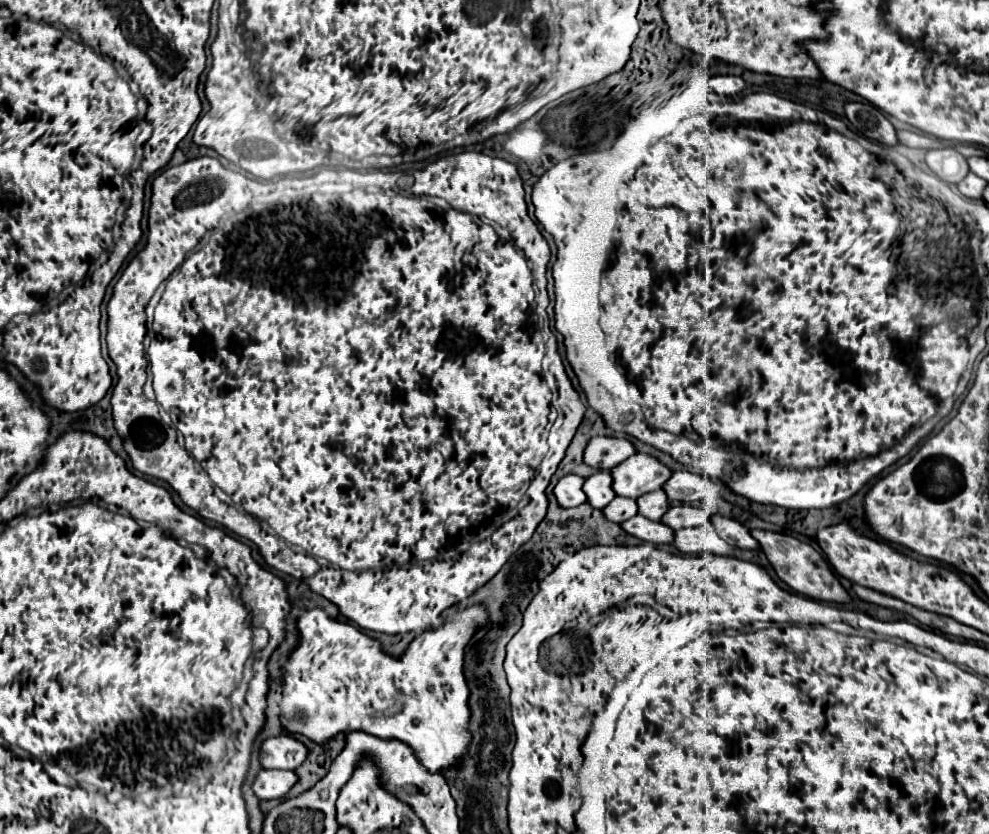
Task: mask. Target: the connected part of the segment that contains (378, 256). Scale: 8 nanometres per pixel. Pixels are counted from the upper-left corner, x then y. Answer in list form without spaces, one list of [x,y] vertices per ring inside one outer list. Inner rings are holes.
[[[465,150],[465,152],[459,152],[459,154],[443,156],[443,158],[435,160],[435,162],[431,162],[427,168],[411,170],[406,173],[409,172],[411,176],[415,178],[415,184],[407,190],[407,192],[409,192],[409,194],[407,194],[407,192],[399,192],[399,190],[397,190],[397,178],[400,178],[401,174],[403,174],[400,173],[400,171],[383,172],[382,170],[375,170],[360,172],[351,169],[341,169],[336,171],[331,168],[323,168],[322,173],[319,172],[314,176],[306,178],[285,176],[274,180],[254,180],[252,178],[247,178],[247,176],[241,174],[241,172],[233,172],[233,170],[225,168],[217,158],[209,158],[209,156],[195,158],[195,160],[189,160],[189,162],[185,162],[185,164],[167,168],[167,170],[163,170],[163,172],[153,180],[153,196],[151,196],[151,208],[149,208],[149,238],[147,238],[147,246],[145,246],[145,248],[129,262],[129,266],[123,270],[119,282],[117,282],[115,288],[113,288],[113,296],[111,296],[109,306],[107,306],[107,310],[109,310],[107,348],[109,348],[111,360],[113,360],[115,366],[117,366],[117,376],[119,376],[119,382],[117,382],[117,386],[113,388],[113,396],[111,396],[113,420],[115,420],[115,428],[117,428],[119,436],[121,436],[123,442],[125,442],[123,446],[125,446],[127,454],[129,454],[131,460],[133,460],[135,470],[139,470],[139,472],[143,472],[143,474],[149,474],[149,476],[155,476],[155,478],[159,478],[159,480],[169,482],[169,484],[179,492],[181,500],[183,500],[189,508],[193,508],[201,518],[213,520],[213,522],[217,522],[217,524],[229,528],[229,530],[235,532],[237,536],[243,536],[243,538],[255,542],[255,544],[259,546],[261,556],[265,558],[265,562],[267,562],[271,568],[275,568],[275,570],[279,570],[279,572],[283,572],[283,574],[289,574],[289,576],[293,576],[293,578],[297,578],[297,580],[309,580],[309,578],[311,578],[311,590],[313,590],[315,594],[325,596],[325,598],[331,600],[333,604],[337,604],[343,616],[347,616],[349,620],[353,620],[355,624],[359,624],[359,626],[365,628],[365,630],[375,630],[375,632],[383,632],[383,634],[423,632],[423,630],[427,630],[427,628],[433,628],[433,626],[441,620],[441,614],[443,614],[447,608],[451,608],[451,606],[455,606],[457,602],[469,598],[473,592],[477,592],[477,588],[481,588],[483,584],[487,584],[487,582],[501,570],[501,566],[509,560],[509,556],[513,556],[513,554],[517,552],[517,548],[521,548],[521,544],[525,544],[525,542],[533,536],[537,524],[545,518],[545,512],[547,512],[547,506],[549,506],[545,488],[549,486],[549,480],[551,480],[551,476],[555,474],[559,462],[563,460],[565,450],[567,450],[571,438],[575,436],[575,432],[577,432],[577,428],[579,428],[579,424],[581,424],[581,420],[583,420],[583,414],[585,414],[585,406],[581,404],[579,394],[577,394],[575,388],[571,386],[571,380],[569,380],[567,374],[565,374],[565,368],[563,368],[563,362],[561,362],[561,356],[559,356],[559,354],[551,354],[551,352],[547,354],[549,360],[551,360],[551,368],[549,368],[549,370],[553,372],[555,382],[557,382],[557,400],[553,402],[553,406],[555,406],[557,410],[551,406],[551,390],[549,390],[549,386],[547,386],[547,382],[545,382],[545,378],[543,378],[541,360],[543,360],[543,356],[545,356],[545,342],[543,342],[543,336],[541,336],[539,328],[537,328],[535,322],[531,320],[531,314],[533,314],[533,286],[531,286],[533,280],[531,280],[531,270],[527,268],[525,258],[517,252],[515,244],[523,248],[527,260],[533,264],[533,278],[535,278],[535,284],[537,284],[537,288],[539,288],[539,292],[541,292],[541,294],[539,294],[539,306],[541,306],[541,308],[547,308],[547,304],[549,304],[549,300],[547,300],[547,290],[545,290],[545,286],[547,286],[545,272],[547,272],[547,262],[549,262],[549,244],[547,244],[545,236],[541,234],[541,230],[537,228],[537,224],[531,220],[531,216],[529,216],[529,212],[527,212],[523,180],[521,180],[521,176],[519,176],[519,172],[517,172],[517,166],[511,164],[511,162],[507,162],[507,160],[503,160],[503,158],[487,156],[487,154],[475,152],[475,150]],[[391,189],[397,190],[397,194],[391,194],[391,192],[389,192]],[[353,190],[363,190],[370,193],[375,193],[377,190],[387,190],[387,192],[385,192],[387,196],[383,194],[383,196],[379,198],[379,204],[377,204],[377,206],[373,206],[373,208],[369,208],[369,210],[365,210],[365,212],[357,212],[357,210],[353,210],[353,206],[349,206],[349,204],[345,204],[345,202],[341,200],[341,196],[345,194],[345,192],[352,192]],[[427,196],[441,196],[441,198],[445,198],[445,200],[449,202],[449,208],[439,208],[439,206],[435,206],[433,202],[427,200]],[[481,216],[485,216],[485,218],[497,222],[499,226],[505,226],[507,230],[511,230],[511,236],[513,236],[513,242],[515,242],[515,244],[513,244],[511,240],[503,240],[503,238],[493,230],[493,226],[489,226],[489,224],[485,224],[485,222],[481,220]],[[209,228],[215,228],[213,234],[211,234],[211,238],[207,240],[205,246],[201,246],[199,250],[193,252],[193,248],[199,244],[199,240],[205,236],[205,232],[207,232]],[[173,270],[177,270],[177,272],[167,280],[165,292],[163,292],[163,296],[161,296],[161,300],[159,300],[159,304],[157,304],[157,308],[155,308],[155,320],[153,320],[155,340],[145,340],[145,337],[150,330],[150,328],[145,328],[145,320],[147,320],[147,318],[145,318],[145,306],[147,306],[149,298],[153,296],[153,292],[159,288],[159,284],[161,284]],[[215,488],[223,490],[223,492],[231,498],[233,504],[227,504],[227,502],[219,500],[219,496],[215,494]],[[525,492],[527,492],[527,496],[529,496],[529,506],[521,508],[521,510],[517,512],[515,518],[511,518],[511,520],[507,520],[505,524],[501,524],[501,526],[499,526],[491,536],[487,536],[485,540],[471,542],[469,550],[463,552],[463,554],[459,554],[457,558],[453,558],[453,560],[451,560],[451,558],[441,558],[441,552],[447,552],[447,550],[449,550],[449,544],[459,546],[463,540],[469,540],[473,534],[477,534],[479,528],[487,528],[487,526],[493,522],[493,518],[495,518],[497,514],[503,514],[505,510],[517,508],[517,504],[523,500]],[[291,546],[299,546],[299,548],[303,548],[303,550],[305,550],[307,554],[311,554],[311,556],[321,556],[321,558],[329,560],[331,564],[335,564],[337,568],[323,568],[323,566],[319,566],[317,562],[313,562],[311,556],[293,552]]]

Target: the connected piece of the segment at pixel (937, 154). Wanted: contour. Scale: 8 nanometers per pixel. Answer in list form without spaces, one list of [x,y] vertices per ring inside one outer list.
[[[955,148],[929,150],[925,156],[925,162],[941,180],[949,184],[959,184],[969,174],[965,156],[959,154]]]

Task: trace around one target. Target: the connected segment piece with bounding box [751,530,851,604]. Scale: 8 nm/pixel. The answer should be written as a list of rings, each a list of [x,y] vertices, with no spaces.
[[[751,530],[753,538],[759,540],[767,560],[771,562],[771,566],[775,568],[777,576],[791,586],[795,592],[815,598],[815,600],[823,600],[823,602],[837,602],[837,604],[849,604],[851,596],[849,592],[839,584],[839,580],[835,578],[835,574],[829,572],[829,564],[823,560],[823,556],[813,550],[809,544],[787,536],[787,534],[777,534],[777,532],[765,532],[765,530]]]

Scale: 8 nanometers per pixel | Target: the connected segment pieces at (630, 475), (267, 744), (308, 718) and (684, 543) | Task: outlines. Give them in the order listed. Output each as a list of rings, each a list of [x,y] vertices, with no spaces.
[[[637,452],[619,466],[615,466],[611,470],[611,476],[617,496],[639,498],[647,492],[661,490],[665,486],[665,480],[669,480],[671,470],[655,456]]]
[[[275,736],[263,742],[261,746],[261,764],[263,768],[279,768],[279,770],[295,770],[305,762],[309,754],[307,744],[297,736]]]
[[[475,604],[435,630],[427,630],[417,636],[409,650],[401,658],[391,658],[381,652],[379,642],[363,634],[351,624],[329,618],[323,610],[307,610],[299,616],[301,642],[299,648],[289,656],[285,664],[287,686],[281,700],[281,722],[291,734],[301,734],[309,740],[323,744],[337,732],[365,730],[381,738],[397,738],[415,750],[415,756],[431,772],[447,770],[457,764],[467,752],[471,732],[467,730],[469,720],[469,688],[463,676],[463,648],[471,634],[485,624],[487,612],[481,604]]]
[[[711,522],[697,528],[683,528],[681,532],[675,532],[673,544],[683,554],[699,554],[699,552],[711,552],[721,556],[735,554],[735,548],[717,536]]]

